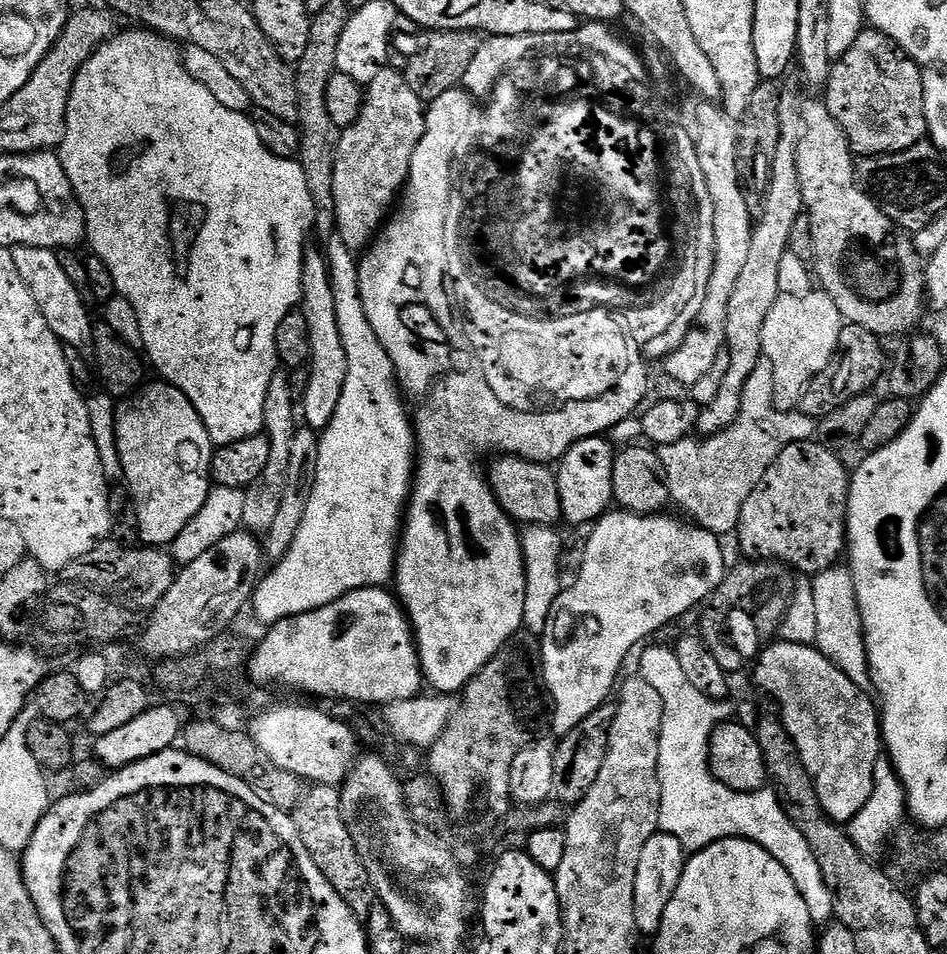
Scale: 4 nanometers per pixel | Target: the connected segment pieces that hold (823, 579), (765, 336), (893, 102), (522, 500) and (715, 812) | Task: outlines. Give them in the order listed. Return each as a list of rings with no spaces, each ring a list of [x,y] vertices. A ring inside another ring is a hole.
[[[844,566],[827,568],[815,573],[811,577],[810,583],[814,590],[814,607],[818,617],[818,634],[816,635],[815,648],[826,658],[830,658],[834,662],[834,666],[838,666],[838,670],[842,670],[842,674],[846,674],[846,678],[850,678],[850,682],[854,682],[854,686],[865,690],[871,689],[873,683],[872,674],[868,671],[868,651],[864,641],[864,623],[860,617],[860,607],[858,606],[856,587],[851,571]]]
[[[813,290],[805,296],[782,296],[774,302],[774,310],[762,326],[763,359],[772,364],[776,386],[776,403],[782,412],[799,409],[802,394],[808,384],[837,355],[840,347],[840,332],[846,321],[823,290]]]
[[[865,30],[854,46],[833,63],[822,99],[847,134],[853,153],[884,158],[905,152],[927,137],[923,81],[921,65],[911,60],[885,32]]]
[[[500,454],[487,469],[488,485],[496,495],[496,501],[504,512],[512,517],[520,526],[546,524],[556,526],[562,520],[562,488],[558,483],[558,476],[552,472],[547,463],[534,460],[521,460],[518,456]],[[559,522],[559,523],[558,523]]]
[[[645,647],[639,653],[641,656],[638,676],[639,679],[650,682],[650,686],[654,686],[654,690],[658,690],[664,707],[662,730],[658,742],[659,831],[678,838],[678,842],[682,842],[685,853],[688,854],[701,852],[704,848],[718,843],[719,840],[739,838],[753,840],[755,844],[762,845],[786,870],[786,874],[790,874],[790,878],[794,878],[794,886],[798,886],[798,894],[802,894],[802,898],[806,902],[806,910],[810,910],[813,925],[827,925],[834,916],[834,898],[826,886],[822,870],[818,866],[818,858],[814,858],[814,850],[810,850],[810,842],[806,842],[806,838],[802,836],[802,830],[798,830],[798,826],[794,826],[794,822],[786,814],[784,805],[781,804],[775,791],[735,792],[714,778],[708,765],[708,747],[712,732],[718,723],[717,705],[709,702],[706,694],[698,694],[698,690],[694,690],[694,686],[690,686],[690,682],[686,682],[686,673],[682,671],[682,666],[678,663],[676,653],[671,647],[647,648]]]

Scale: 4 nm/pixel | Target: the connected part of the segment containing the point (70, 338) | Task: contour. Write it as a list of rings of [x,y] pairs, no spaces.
[[[38,246],[14,248],[11,249],[11,254],[14,258],[14,266],[18,266],[18,274],[22,274],[30,294],[34,294],[36,307],[46,318],[50,330],[54,330],[56,337],[69,349],[91,349],[94,319],[92,320],[87,306],[84,305],[85,293],[83,291],[80,293],[76,289],[71,274],[64,269],[63,262],[56,257],[59,255],[51,248],[39,248]]]

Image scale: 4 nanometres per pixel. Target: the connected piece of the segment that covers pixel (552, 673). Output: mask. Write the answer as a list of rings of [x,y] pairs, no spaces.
[[[612,510],[595,521],[594,527],[591,529],[593,532],[588,536],[588,545],[584,548],[584,561],[580,564],[580,580],[574,581],[569,588],[567,585],[567,587],[561,591],[560,597],[554,602],[554,610],[550,610],[548,625],[542,634],[540,654],[544,658],[544,686],[547,695],[550,697],[551,704],[550,728],[556,731],[555,735],[557,737],[564,736],[570,730],[574,730],[574,726],[578,726],[578,722],[582,722],[582,718],[594,714],[594,710],[599,708],[600,705],[609,703],[611,696],[608,695],[610,695],[611,692],[613,695],[614,689],[617,687],[618,679],[616,680],[616,675],[619,674],[620,667],[624,664],[624,659],[626,659],[632,651],[635,653],[637,649],[645,643],[643,640],[646,639],[647,636],[654,635],[659,628],[666,627],[671,620],[676,620],[679,616],[686,615],[691,608],[693,608],[693,610],[699,609],[701,605],[707,601],[708,597],[716,591],[716,587],[724,580],[726,567],[724,568],[724,548],[720,545],[723,544],[721,537],[715,536],[712,532],[707,532],[707,530],[702,527],[693,526],[683,519],[680,520],[671,520],[668,514],[638,516],[635,512]]]

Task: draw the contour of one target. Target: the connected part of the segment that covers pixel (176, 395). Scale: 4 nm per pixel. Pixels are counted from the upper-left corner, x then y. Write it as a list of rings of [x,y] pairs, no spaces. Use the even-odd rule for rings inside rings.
[[[151,382],[145,383],[143,387],[139,389],[135,394],[127,397],[119,405],[116,414],[116,438],[117,438],[117,450],[121,458],[121,464],[124,467],[124,479],[126,481],[126,487],[132,491],[132,497],[130,497],[131,503],[134,504],[138,512],[139,527],[139,539],[148,546],[171,546],[178,538],[178,534],[182,534],[182,530],[186,530],[186,526],[194,518],[194,514],[198,514],[198,510],[202,510],[202,506],[206,502],[210,491],[210,477],[212,475],[212,454],[214,451],[214,445],[210,434],[206,430],[206,426],[202,422],[202,418],[198,414],[198,410],[190,402],[190,398],[186,398],[186,394],[180,388],[175,388],[167,382]]]

